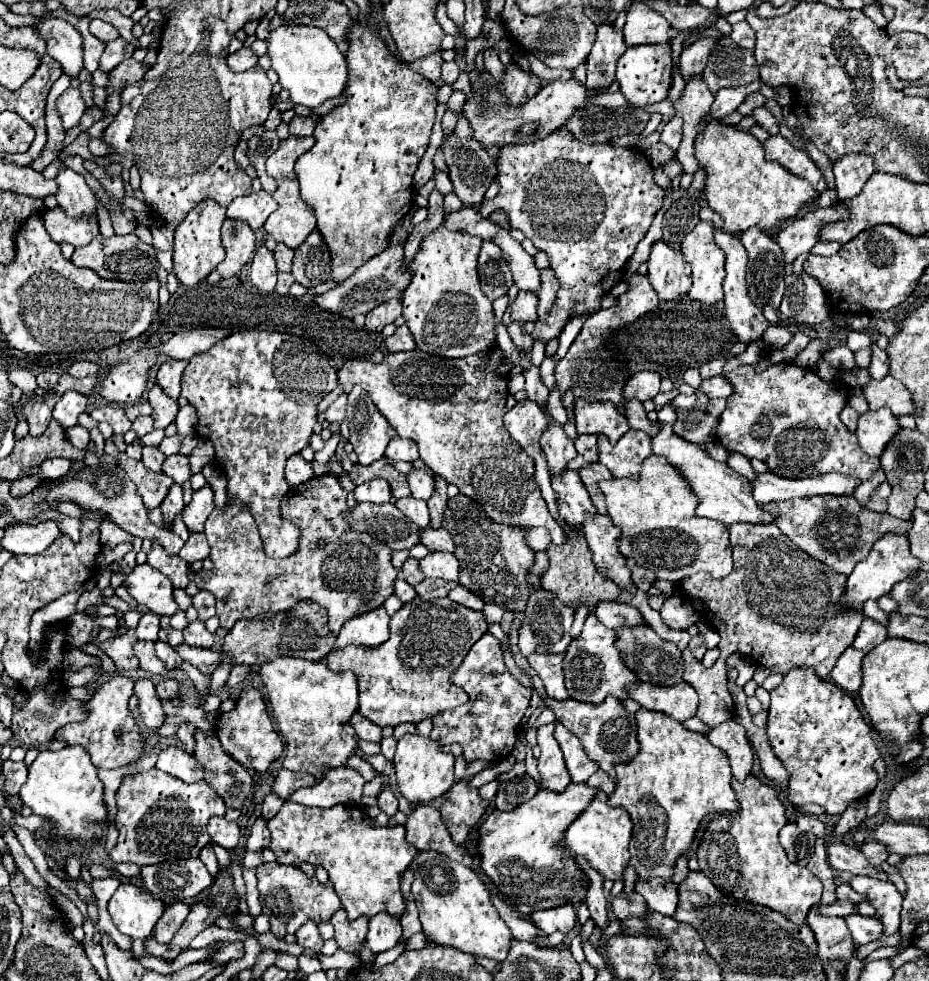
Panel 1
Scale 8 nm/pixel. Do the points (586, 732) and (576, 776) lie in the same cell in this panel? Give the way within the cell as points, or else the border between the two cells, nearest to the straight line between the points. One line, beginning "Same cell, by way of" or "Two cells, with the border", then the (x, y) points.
Two cells, with the border (561, 723), (581, 741), (585, 754), (592, 758), (600, 768)

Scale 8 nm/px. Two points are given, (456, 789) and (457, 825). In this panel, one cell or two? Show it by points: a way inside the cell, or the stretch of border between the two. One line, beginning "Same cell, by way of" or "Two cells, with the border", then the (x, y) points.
Same cell, by way of (462, 811)

